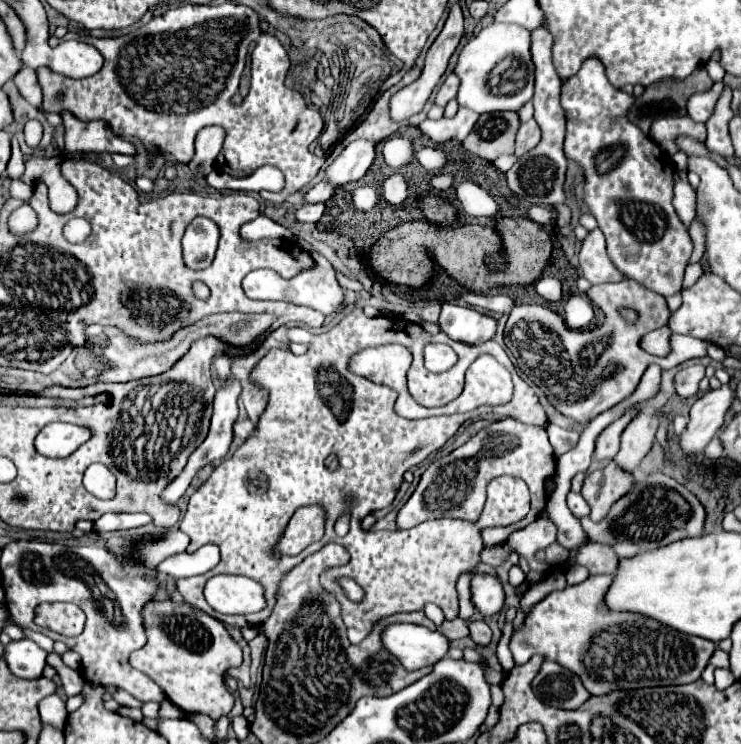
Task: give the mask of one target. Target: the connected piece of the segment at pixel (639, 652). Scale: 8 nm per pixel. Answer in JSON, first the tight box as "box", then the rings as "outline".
{"box":[509,575,715,697],"outline":[[[593,575],[579,585],[553,591],[549,597],[541,599],[533,609],[529,609],[525,621],[513,631],[509,641],[515,663],[527,663],[535,653],[539,653],[545,659],[553,659],[555,663],[561,663],[561,667],[579,675],[583,687],[591,695],[599,697],[613,691],[685,685],[697,681],[715,651],[715,643],[679,633],[649,617],[643,623],[643,615],[637,613],[611,611],[603,601],[611,581],[611,575]]]}

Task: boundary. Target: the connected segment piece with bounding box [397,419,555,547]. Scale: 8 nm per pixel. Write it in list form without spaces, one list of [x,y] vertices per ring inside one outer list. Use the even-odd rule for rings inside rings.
[[[501,419],[501,421],[491,423],[489,427],[481,429],[477,435],[473,435],[459,449],[451,451],[449,455],[445,455],[429,465],[429,469],[419,479],[417,489],[413,491],[409,501],[401,507],[401,511],[397,515],[397,527],[411,529],[427,519],[437,519],[437,515],[473,523],[479,519],[479,515],[483,511],[485,489],[487,489],[489,481],[497,479],[501,475],[513,475],[513,477],[519,477],[527,483],[527,487],[531,491],[531,511],[525,519],[518,523],[505,527],[486,528],[481,531],[484,547],[503,543],[513,531],[526,527],[531,521],[535,521],[539,517],[539,513],[543,513],[545,503],[547,503],[545,481],[549,477],[553,477],[553,473],[555,473],[553,447],[547,439],[545,427],[529,427],[529,425],[523,425],[523,423],[513,421],[513,419]]]

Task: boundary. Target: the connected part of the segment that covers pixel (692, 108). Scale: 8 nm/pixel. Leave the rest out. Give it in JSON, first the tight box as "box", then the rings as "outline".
{"box":[687,83,723,121],"outline":[[[715,83],[709,91],[697,93],[691,99],[687,99],[687,113],[693,121],[707,121],[713,113],[713,105],[719,99],[719,93],[723,89],[723,83]]]}

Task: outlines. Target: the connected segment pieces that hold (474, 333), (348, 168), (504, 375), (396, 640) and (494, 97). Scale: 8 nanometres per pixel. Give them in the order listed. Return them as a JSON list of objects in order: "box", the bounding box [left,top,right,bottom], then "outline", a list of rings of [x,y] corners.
[{"box":[423,303,497,345],"outline":[[[443,303],[439,325],[437,323],[423,323],[423,329],[431,335],[439,333],[439,327],[443,333],[447,333],[455,341],[463,341],[469,345],[481,345],[489,339],[493,339],[497,331],[497,319],[479,313],[471,307],[461,307],[455,303]]]},{"box":[325,141,375,187],"outline":[[[353,141],[349,143],[341,155],[333,161],[333,165],[325,171],[325,181],[333,187],[341,187],[349,181],[359,181],[375,159],[375,143],[371,141]]]},{"box":[443,355,511,415],"outline":[[[481,355],[467,369],[463,393],[455,401],[443,405],[443,415],[467,413],[481,405],[503,405],[511,399],[511,393],[511,373],[491,355]]]},{"box":[381,623,449,671],"outline":[[[411,623],[387,625],[381,631],[381,643],[407,671],[435,665],[449,649],[449,639],[445,635]]]},{"box":[455,23,533,115],"outline":[[[493,23],[481,29],[481,33],[461,49],[455,71],[461,81],[455,97],[459,107],[467,107],[479,115],[493,111],[519,111],[533,97],[533,63],[529,55],[529,31],[509,23]]]}]

